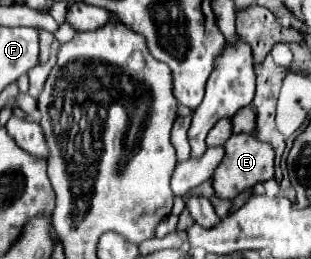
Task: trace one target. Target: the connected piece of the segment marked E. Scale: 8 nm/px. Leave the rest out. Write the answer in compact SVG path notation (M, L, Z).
M234 134L224 144L224 148L226 148L226 156L212 176L212 186L220 198L232 200L240 192L252 188L254 184L274 178L274 150L270 144L264 144L250 134Z

